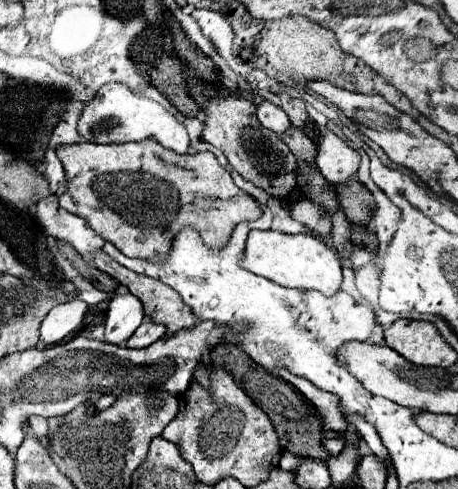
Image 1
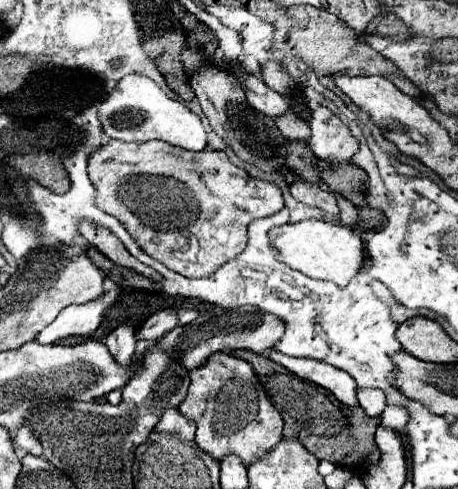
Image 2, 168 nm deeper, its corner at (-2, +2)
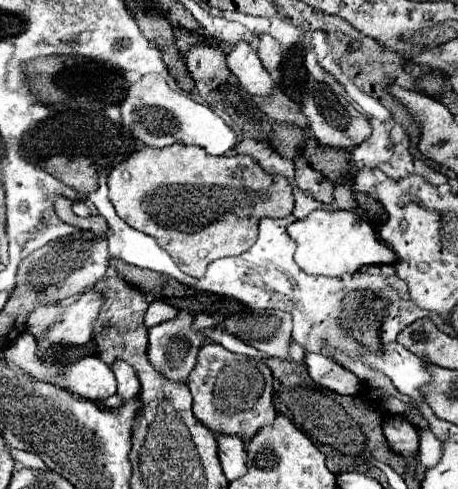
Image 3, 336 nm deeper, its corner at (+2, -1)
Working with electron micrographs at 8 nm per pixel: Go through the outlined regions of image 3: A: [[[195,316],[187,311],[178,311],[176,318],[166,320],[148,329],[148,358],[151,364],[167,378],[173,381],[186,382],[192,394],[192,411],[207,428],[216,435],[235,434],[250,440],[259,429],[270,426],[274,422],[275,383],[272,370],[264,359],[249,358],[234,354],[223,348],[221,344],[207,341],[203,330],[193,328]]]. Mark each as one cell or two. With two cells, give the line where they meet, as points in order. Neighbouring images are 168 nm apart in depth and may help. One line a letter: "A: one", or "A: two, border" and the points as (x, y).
A: two, border (207, 341), (199, 348), (196, 361), (189, 371), (186, 381)

